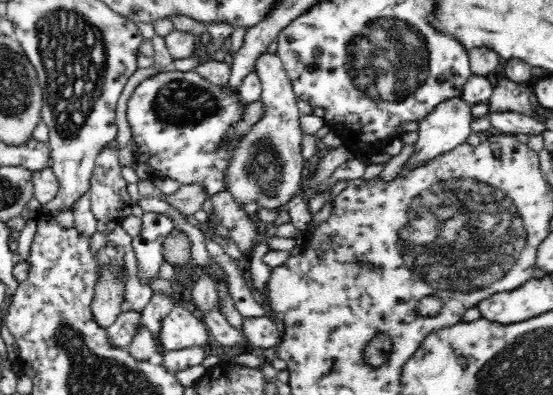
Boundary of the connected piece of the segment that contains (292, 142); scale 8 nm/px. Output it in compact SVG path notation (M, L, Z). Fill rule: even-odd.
M259 53L253 65L253 72L261 82L261 101L265 104L265 116L249 128L245 140L235 150L227 170L227 191L243 204L256 200L259 208L278 208L279 214L279 207L287 204L300 192L304 162L300 145L303 140L299 124L301 114L297 111L296 94L285 73L283 61L275 53Z

